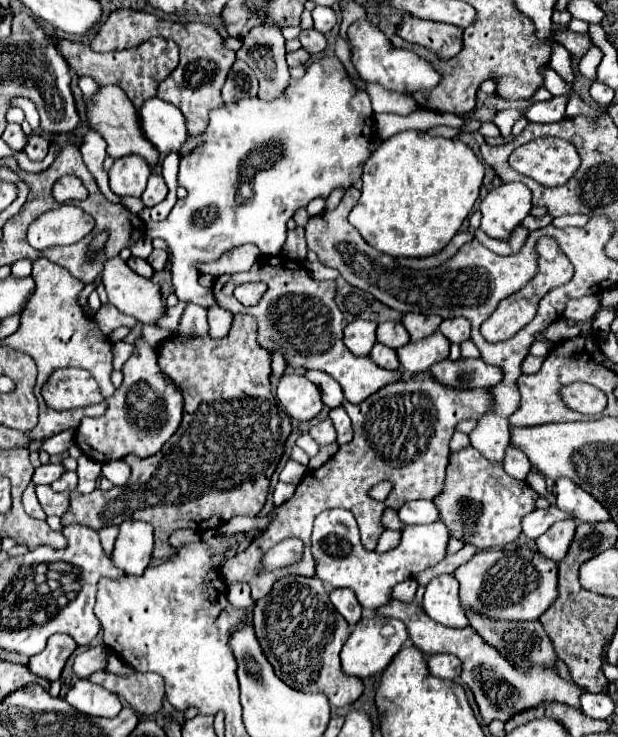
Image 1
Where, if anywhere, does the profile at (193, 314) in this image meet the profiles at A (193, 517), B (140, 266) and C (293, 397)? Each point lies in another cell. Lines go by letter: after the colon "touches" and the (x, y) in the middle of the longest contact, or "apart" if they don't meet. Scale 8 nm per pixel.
A: touches (189, 339)
B: apart
C: apart

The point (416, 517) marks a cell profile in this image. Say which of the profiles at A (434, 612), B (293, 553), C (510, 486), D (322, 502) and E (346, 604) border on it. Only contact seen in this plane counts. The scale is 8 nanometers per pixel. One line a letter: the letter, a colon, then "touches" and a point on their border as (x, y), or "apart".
A: apart
B: apart
C: touches (436, 507)
D: touches (414, 499)
E: apart

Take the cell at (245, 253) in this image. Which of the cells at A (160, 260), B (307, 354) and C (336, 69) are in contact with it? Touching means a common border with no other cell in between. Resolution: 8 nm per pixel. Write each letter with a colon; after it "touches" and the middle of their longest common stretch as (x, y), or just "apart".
A: apart
B: touches (239, 272)
C: touches (228, 251)

